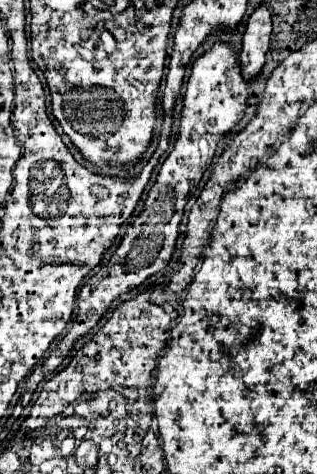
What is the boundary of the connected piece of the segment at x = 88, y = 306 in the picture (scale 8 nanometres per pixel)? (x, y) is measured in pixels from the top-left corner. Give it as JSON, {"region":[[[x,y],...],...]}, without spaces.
{"region":[[[217,43],[211,51],[207,51],[203,57],[195,61],[183,101],[181,135],[173,151],[161,165],[157,181],[145,199],[145,209],[141,211],[141,215],[137,215],[133,223],[127,225],[127,233],[115,249],[111,261],[105,267],[101,267],[99,273],[91,277],[89,283],[81,289],[77,299],[77,321],[73,323],[69,333],[57,343],[57,347],[49,353],[49,357],[33,367],[31,375],[25,379],[27,393],[33,393],[37,385],[63,363],[63,359],[69,355],[77,339],[87,335],[99,323],[99,319],[105,315],[109,305],[119,295],[139,287],[141,283],[145,283],[145,279],[159,273],[171,261],[175,241],[179,237],[179,223],[183,217],[185,203],[197,189],[203,173],[209,169],[211,159],[217,151],[217,143],[223,135],[235,129],[235,125],[243,119],[243,111],[247,107],[247,81],[239,75],[237,59],[239,55],[233,49],[229,49],[223,43]]]}

